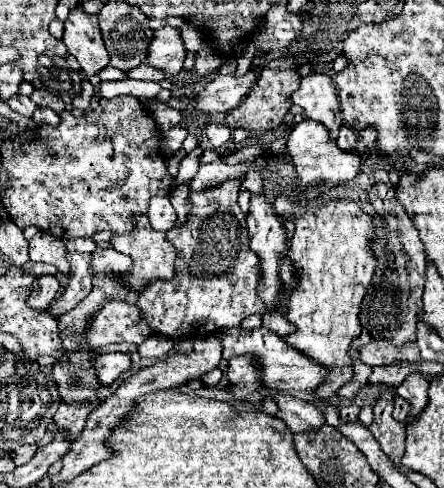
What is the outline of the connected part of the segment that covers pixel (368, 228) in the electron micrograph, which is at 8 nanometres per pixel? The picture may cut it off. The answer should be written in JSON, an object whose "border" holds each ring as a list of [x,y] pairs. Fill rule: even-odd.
{"border":[[[277,197],[275,211],[285,221],[295,223],[295,235],[289,241],[287,253],[295,275],[287,321],[295,325],[295,331],[285,341],[311,361],[325,365],[327,377],[315,389],[315,401],[329,401],[353,377],[349,349],[351,341],[361,335],[357,315],[375,271],[375,257],[369,247],[371,235],[375,233],[373,219],[351,199],[317,199],[307,203],[297,197]]]}

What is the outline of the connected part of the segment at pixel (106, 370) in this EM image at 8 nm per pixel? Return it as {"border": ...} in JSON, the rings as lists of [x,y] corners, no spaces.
{"border":[[[109,353],[109,355],[99,355],[93,361],[97,379],[101,385],[111,385],[119,373],[125,373],[131,367],[131,359],[127,353]]]}

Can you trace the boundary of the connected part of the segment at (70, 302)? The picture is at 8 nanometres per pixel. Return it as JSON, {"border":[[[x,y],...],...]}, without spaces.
{"border":[[[67,253],[67,255],[69,255],[69,265],[71,265],[69,269],[71,281],[65,285],[63,295],[57,297],[49,309],[45,309],[55,319],[71,311],[81,299],[85,299],[85,295],[91,293],[91,281],[93,281],[91,253]]]}

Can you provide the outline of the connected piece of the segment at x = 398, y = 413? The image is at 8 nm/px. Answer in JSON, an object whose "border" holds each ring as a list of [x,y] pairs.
{"border":[[[395,397],[395,409],[393,409],[393,419],[397,421],[405,421],[407,419],[407,413],[409,413],[409,403],[403,399],[403,397]]]}

